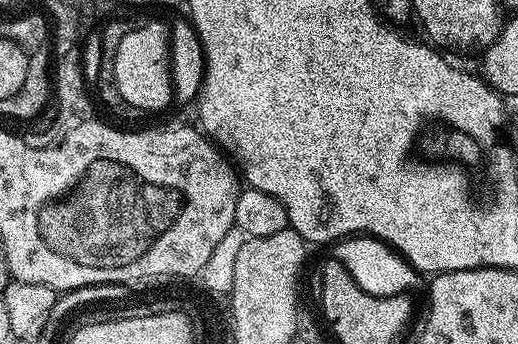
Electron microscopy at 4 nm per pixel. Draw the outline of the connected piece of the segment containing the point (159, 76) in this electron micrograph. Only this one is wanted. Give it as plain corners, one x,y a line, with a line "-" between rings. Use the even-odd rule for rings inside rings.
149,20
146,24
138,23
124,36
123,42
119,42
119,51
115,53
115,74
111,77
111,84
117,87
118,94
121,95
131,107
138,108
141,112
161,112
169,103
174,103
173,80
170,72
170,29
170,25
168,23
165,25
161,20

